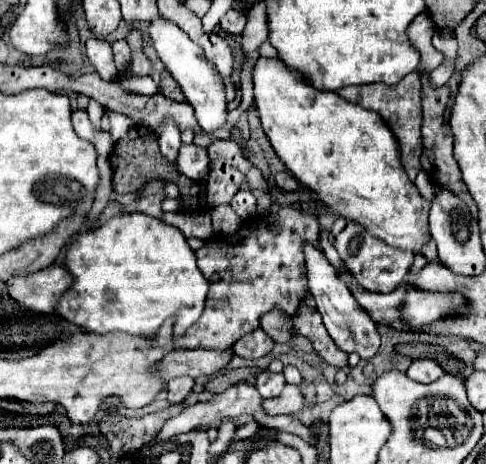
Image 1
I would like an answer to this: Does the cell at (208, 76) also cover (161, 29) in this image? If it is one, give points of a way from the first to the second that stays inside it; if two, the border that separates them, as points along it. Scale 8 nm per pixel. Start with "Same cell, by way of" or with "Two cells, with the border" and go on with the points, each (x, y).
Same cell, by way of (177, 59)

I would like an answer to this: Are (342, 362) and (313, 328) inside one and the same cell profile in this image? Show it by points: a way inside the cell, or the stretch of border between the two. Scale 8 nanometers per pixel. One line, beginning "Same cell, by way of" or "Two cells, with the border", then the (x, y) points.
Same cell, by way of (331, 348)

